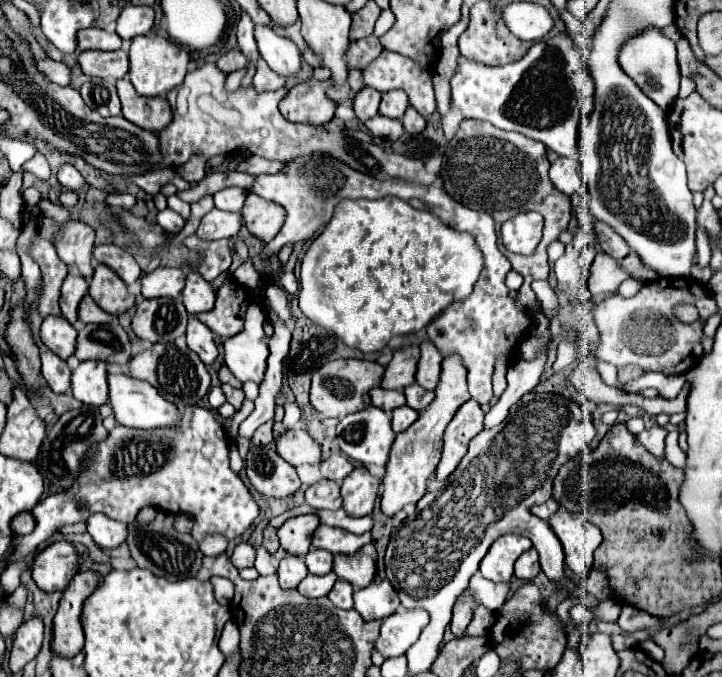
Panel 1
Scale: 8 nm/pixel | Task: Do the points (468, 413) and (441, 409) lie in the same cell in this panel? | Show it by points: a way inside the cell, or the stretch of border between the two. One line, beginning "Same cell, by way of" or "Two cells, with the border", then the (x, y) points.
Two cells, with the border (433, 476), (442, 456), (445, 430), (453, 416), (457, 413), (457, 410), (471, 399)

